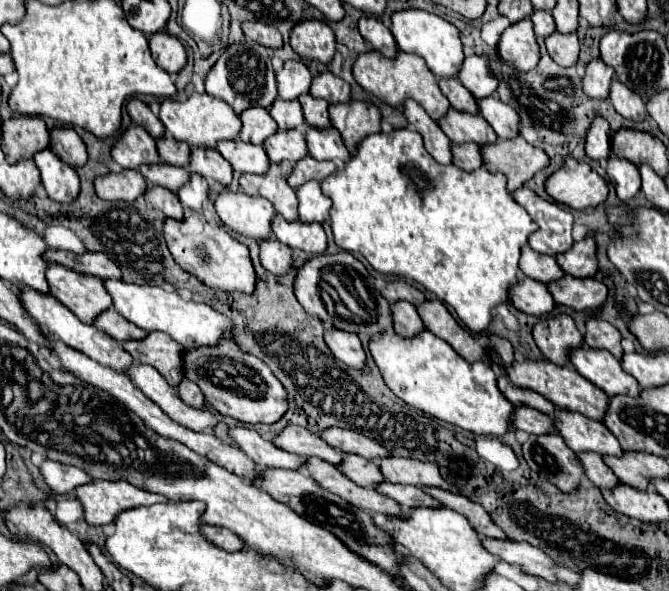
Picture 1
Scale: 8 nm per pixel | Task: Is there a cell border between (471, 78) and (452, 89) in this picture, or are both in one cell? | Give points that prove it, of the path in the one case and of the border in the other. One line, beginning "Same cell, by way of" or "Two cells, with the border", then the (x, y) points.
Two cells, with the border (458, 78), (458, 80), (461, 81), (461, 83), (463, 83), (463, 85), (470, 91), (470, 94), (473, 94), (475, 96), (475, 99), (478, 100)

